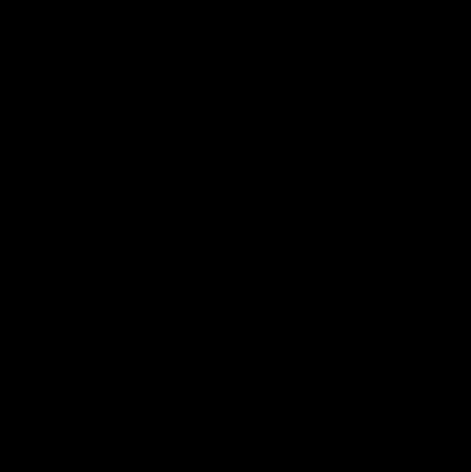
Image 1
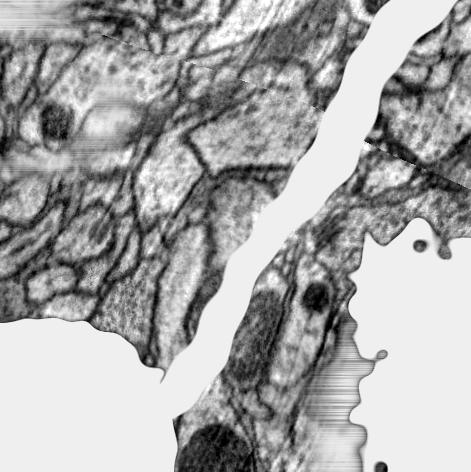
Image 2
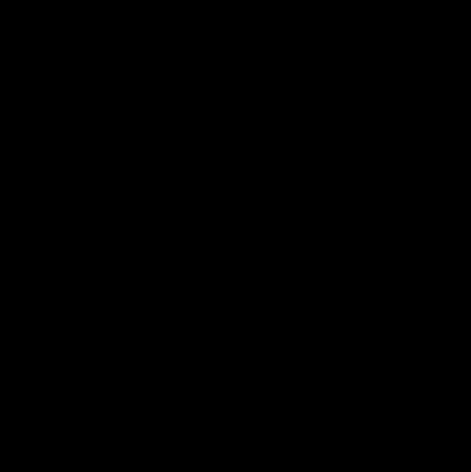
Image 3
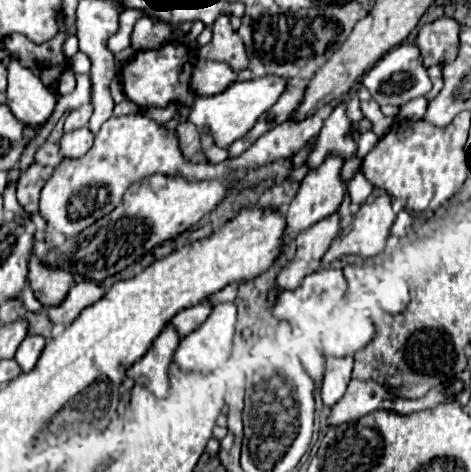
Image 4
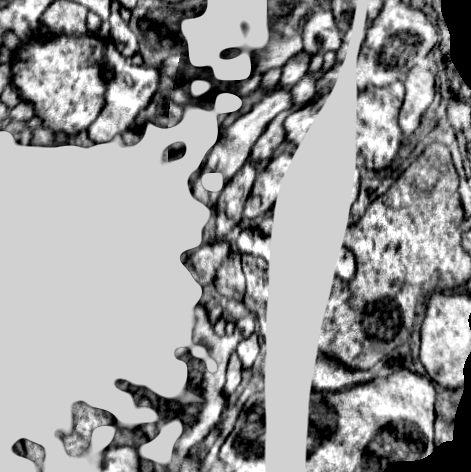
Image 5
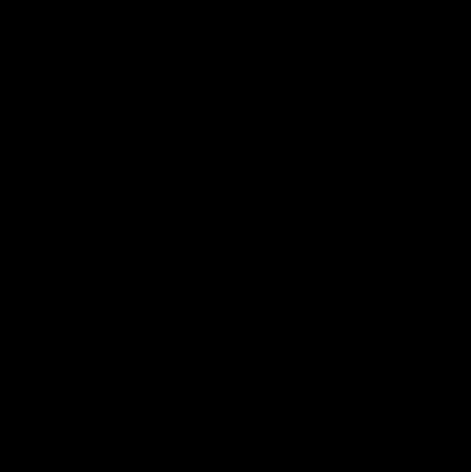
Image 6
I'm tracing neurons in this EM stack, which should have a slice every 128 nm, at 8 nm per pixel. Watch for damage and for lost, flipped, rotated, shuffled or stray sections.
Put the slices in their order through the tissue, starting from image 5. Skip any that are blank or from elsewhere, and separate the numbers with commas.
5, 4, 2

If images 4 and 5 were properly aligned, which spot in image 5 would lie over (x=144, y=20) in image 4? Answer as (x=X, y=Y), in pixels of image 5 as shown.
(x=49, y=20)

